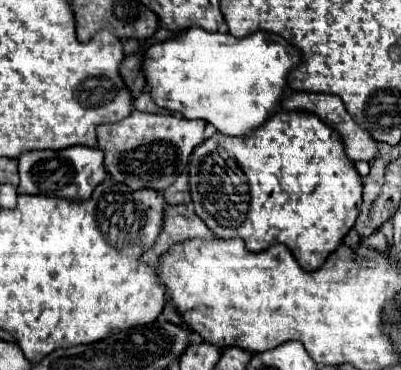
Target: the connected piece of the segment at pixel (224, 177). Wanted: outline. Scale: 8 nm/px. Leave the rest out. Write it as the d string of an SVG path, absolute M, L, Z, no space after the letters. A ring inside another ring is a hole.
M279 111L243 137L215 133L191 153L189 187L195 213L221 239L241 237L253 253L283 243L305 271L315 271L355 225L363 183L355 163L347 159L339 133L305 111Z

